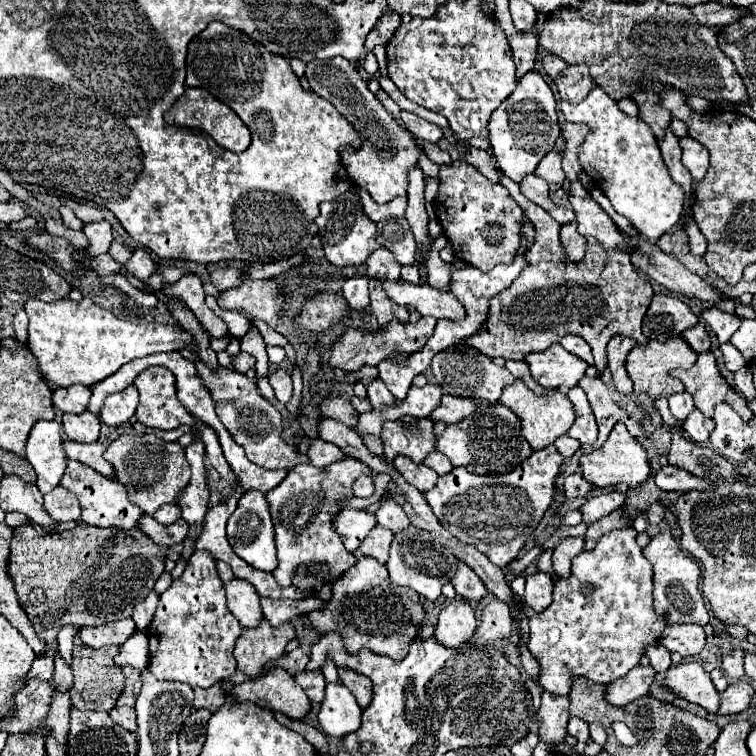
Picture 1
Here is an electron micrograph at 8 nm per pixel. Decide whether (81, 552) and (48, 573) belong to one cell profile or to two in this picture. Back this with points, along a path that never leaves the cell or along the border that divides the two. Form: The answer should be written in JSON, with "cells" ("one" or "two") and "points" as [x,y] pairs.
{"cells":"one","points":[[67,567]]}

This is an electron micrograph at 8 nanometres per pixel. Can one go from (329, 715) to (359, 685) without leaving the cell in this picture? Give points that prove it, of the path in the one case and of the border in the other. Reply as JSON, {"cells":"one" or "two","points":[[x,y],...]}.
{"cells":"two","points":[[339,682],[342,685],[345,685],[352,692],[352,695],[356,698],[358,705],[360,705],[360,707],[363,710]]}

